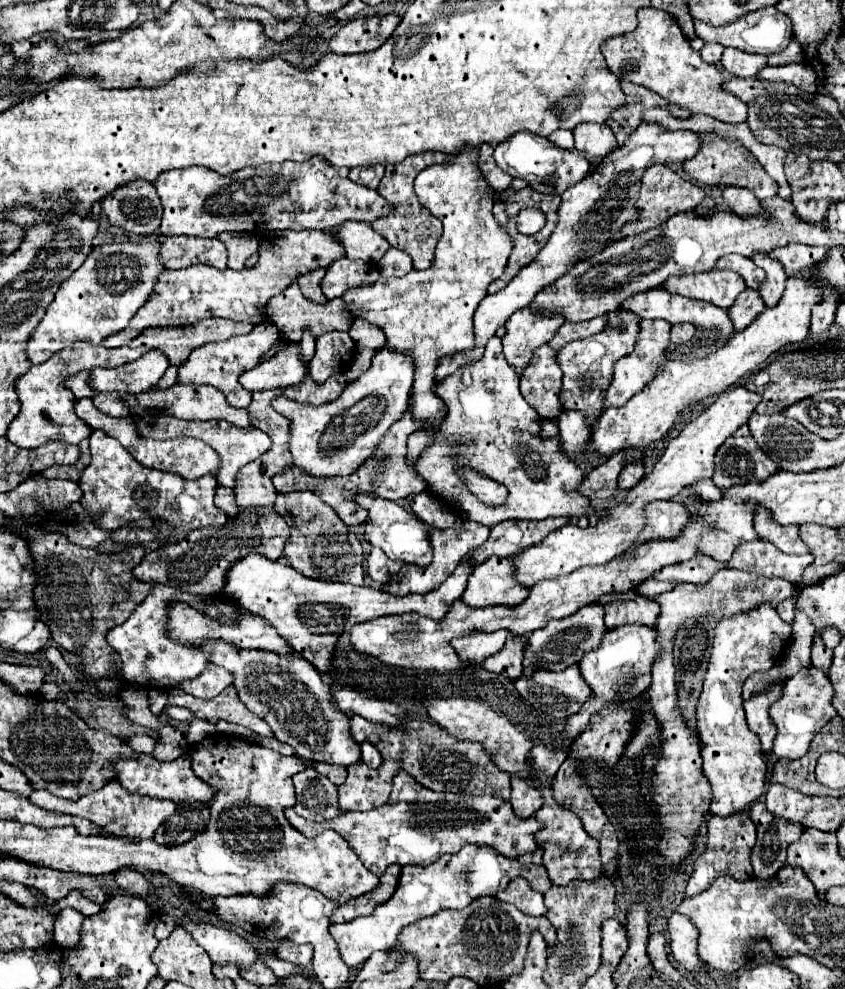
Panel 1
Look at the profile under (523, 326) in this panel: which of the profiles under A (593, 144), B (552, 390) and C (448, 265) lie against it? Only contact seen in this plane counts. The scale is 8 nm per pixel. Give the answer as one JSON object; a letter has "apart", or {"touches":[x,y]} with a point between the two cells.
{"A":"apart","B":{"touches":[533,356]},"C":"apart"}

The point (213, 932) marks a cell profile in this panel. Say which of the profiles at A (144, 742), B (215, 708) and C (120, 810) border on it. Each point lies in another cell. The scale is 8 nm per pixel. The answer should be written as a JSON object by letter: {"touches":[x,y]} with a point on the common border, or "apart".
{"A":"apart","B":"apart","C":"apart"}

